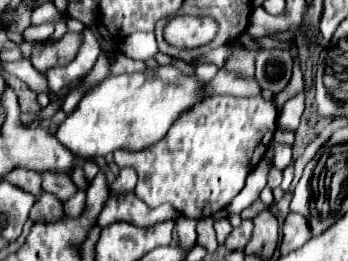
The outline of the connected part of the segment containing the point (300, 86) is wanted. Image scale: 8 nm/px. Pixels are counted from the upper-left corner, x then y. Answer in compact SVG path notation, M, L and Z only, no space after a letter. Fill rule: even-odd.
M295 57L292 76L288 85L282 91L280 91L280 93L278 93L276 97L274 97L274 101L276 101L276 111L278 111L278 115L280 115L280 111L282 111L282 105L284 105L284 103L286 103L286 101L290 97L304 91L304 86L305 84L303 73L299 66L298 59L297 57Z

